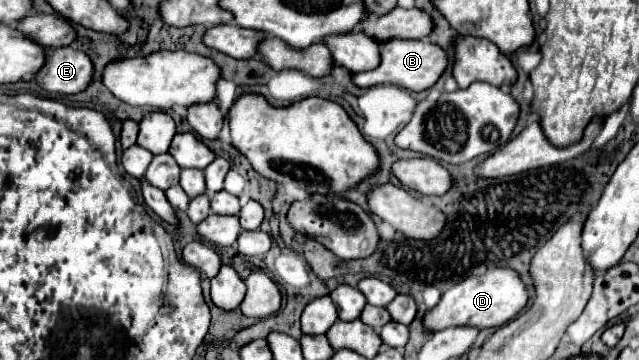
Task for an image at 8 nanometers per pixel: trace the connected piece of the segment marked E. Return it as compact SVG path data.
M59 47L59 49L45 49L47 61L45 67L37 73L37 83L49 93L63 93L63 95L77 95L85 91L93 79L93 63L83 51L75 51L73 47Z

